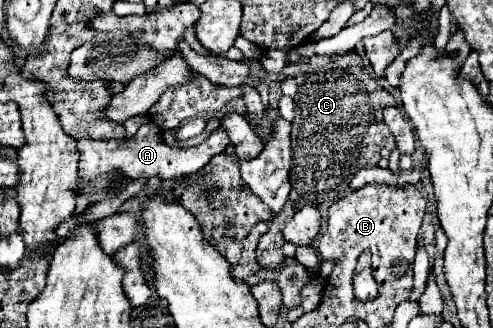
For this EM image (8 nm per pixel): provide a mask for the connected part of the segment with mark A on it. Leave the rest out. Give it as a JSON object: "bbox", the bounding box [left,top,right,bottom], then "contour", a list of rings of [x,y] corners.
{"bbox":[77,121,231,181],"contour":[[[149,121],[139,127],[137,135],[131,141],[93,141],[93,139],[77,141],[77,151],[81,155],[78,176],[89,181],[89,179],[95,179],[97,175],[119,171],[119,173],[127,175],[129,179],[159,177],[161,181],[165,181],[165,179],[183,177],[183,175],[191,175],[191,173],[199,171],[201,167],[205,167],[211,161],[213,155],[223,153],[229,145],[231,145],[231,141],[227,137],[227,131],[223,127],[219,127],[197,147],[189,147],[189,149],[169,147],[163,139],[161,129]]]}

